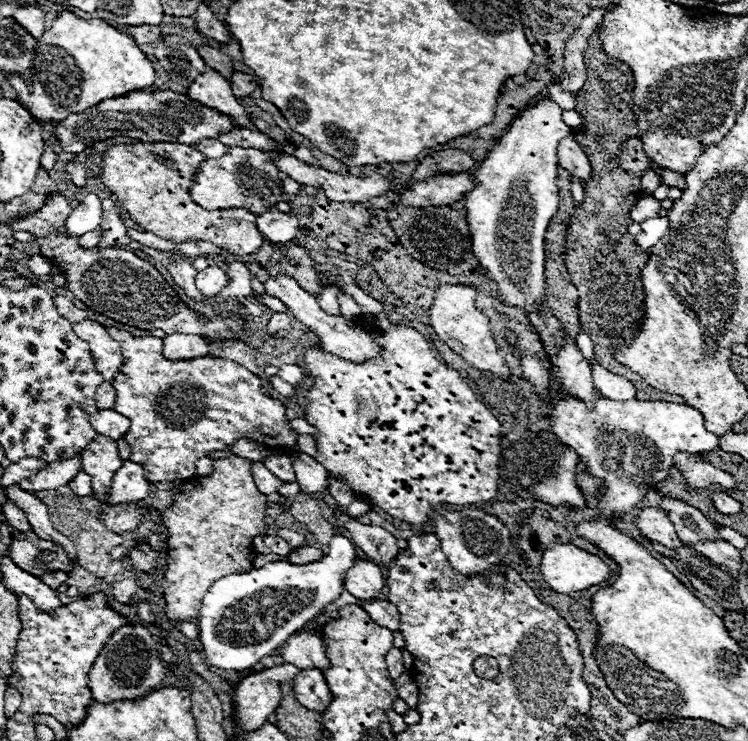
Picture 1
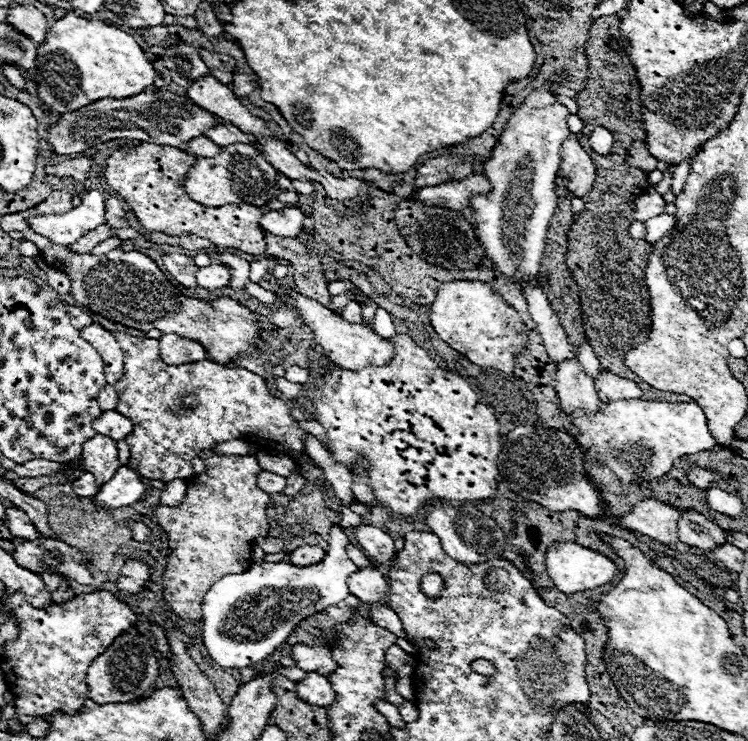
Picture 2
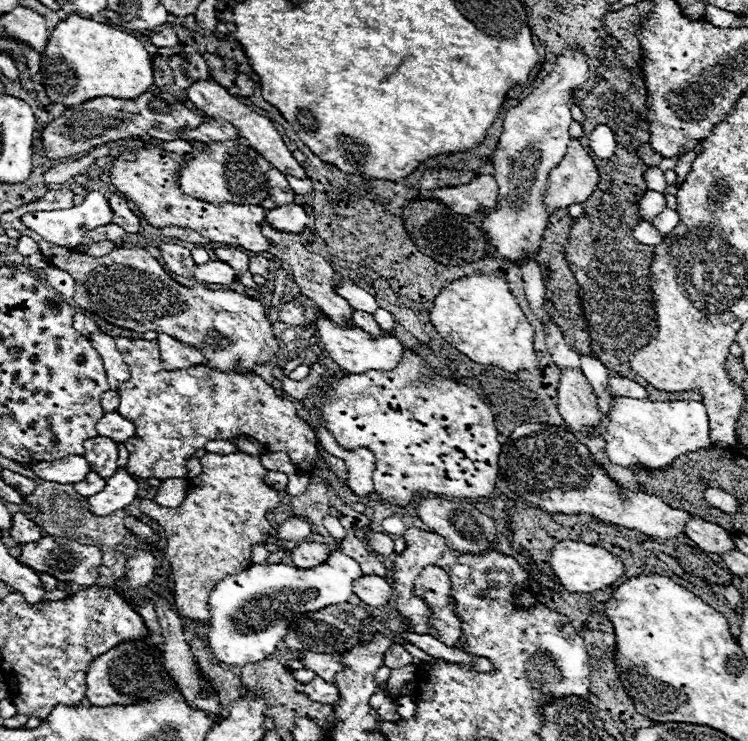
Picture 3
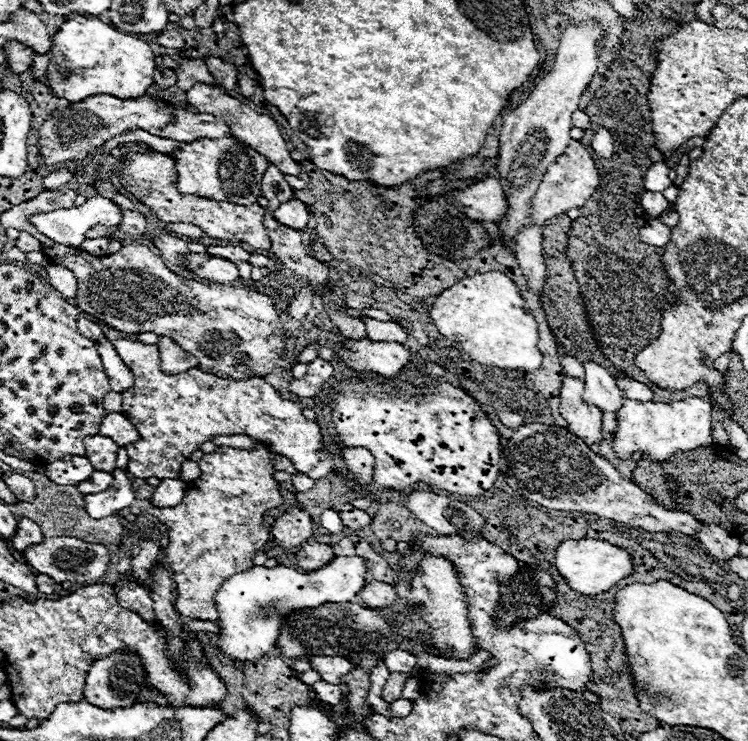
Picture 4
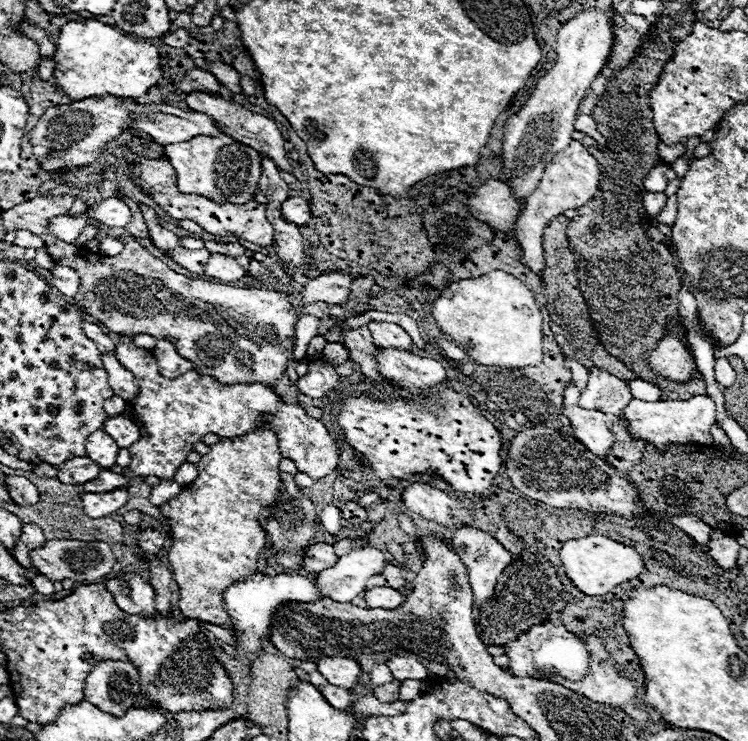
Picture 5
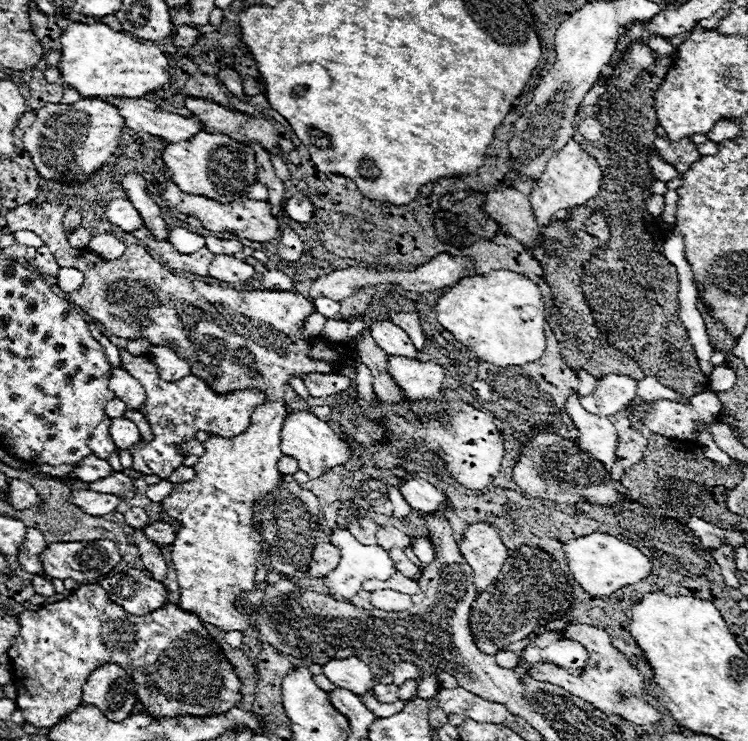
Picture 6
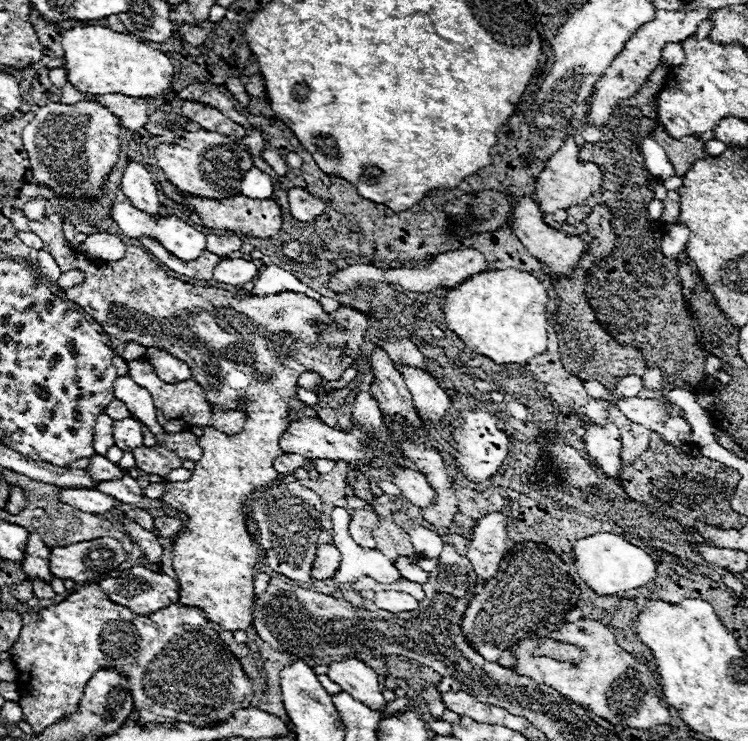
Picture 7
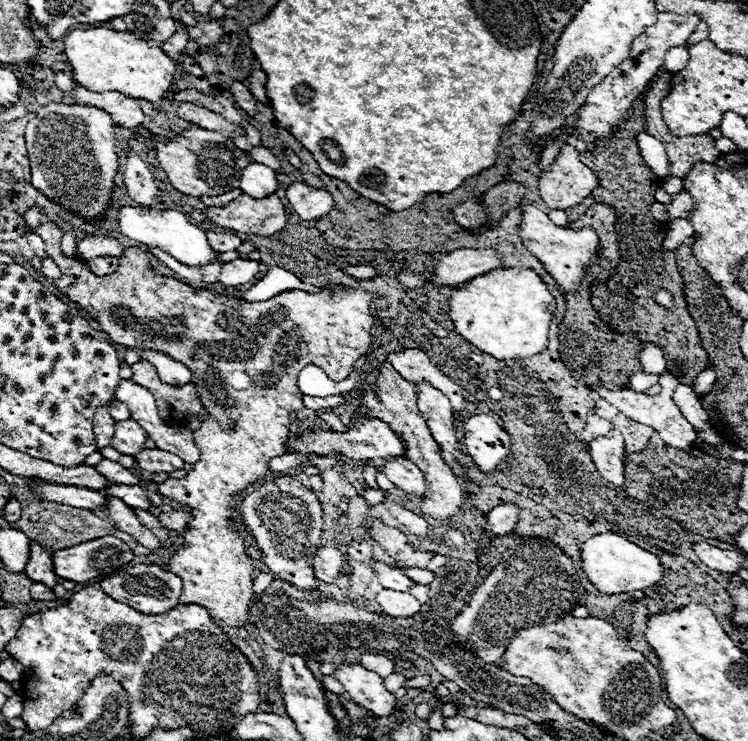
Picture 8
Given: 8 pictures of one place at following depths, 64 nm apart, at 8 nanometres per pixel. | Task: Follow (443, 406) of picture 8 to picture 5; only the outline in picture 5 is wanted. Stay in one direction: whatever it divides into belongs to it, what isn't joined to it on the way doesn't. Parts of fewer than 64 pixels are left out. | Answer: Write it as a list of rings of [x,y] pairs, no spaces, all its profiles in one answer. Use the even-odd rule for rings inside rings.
[[[376,348],[378,372],[386,380],[396,380],[404,386],[430,388],[446,380],[446,370],[432,358],[418,358],[412,352],[398,348]]]

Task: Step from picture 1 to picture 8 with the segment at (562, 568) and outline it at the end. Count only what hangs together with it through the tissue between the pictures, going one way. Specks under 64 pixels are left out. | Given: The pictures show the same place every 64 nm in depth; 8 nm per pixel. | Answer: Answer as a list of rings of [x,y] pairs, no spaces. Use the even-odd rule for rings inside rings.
[[[612,532],[596,534],[596,536],[588,538],[586,542],[582,542],[580,544],[580,560],[582,560],[582,570],[588,576],[588,580],[604,594],[646,590],[662,578],[662,564],[652,552],[648,552]]]

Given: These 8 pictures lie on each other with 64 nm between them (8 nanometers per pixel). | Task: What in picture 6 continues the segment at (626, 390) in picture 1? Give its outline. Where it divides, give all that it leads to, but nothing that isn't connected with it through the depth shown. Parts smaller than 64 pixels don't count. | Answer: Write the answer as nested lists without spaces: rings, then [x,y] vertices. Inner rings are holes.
[[[650,376],[644,378],[644,380],[640,380],[640,382],[636,384],[636,396],[642,398],[642,400],[646,400],[646,402],[654,402],[654,400],[658,400],[658,398],[678,400],[678,402],[688,402],[686,398],[678,396],[674,390],[662,386],[656,378],[650,378]]]

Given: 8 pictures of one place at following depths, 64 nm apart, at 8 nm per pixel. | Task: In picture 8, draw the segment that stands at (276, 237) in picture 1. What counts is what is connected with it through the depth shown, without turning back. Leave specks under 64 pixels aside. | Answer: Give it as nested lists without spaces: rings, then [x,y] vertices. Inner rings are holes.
[[[294,182],[286,190],[286,194],[288,194],[288,202],[292,204],[294,212],[302,220],[318,220],[324,214],[328,214],[334,206],[334,200],[326,190],[316,190],[302,182]]]

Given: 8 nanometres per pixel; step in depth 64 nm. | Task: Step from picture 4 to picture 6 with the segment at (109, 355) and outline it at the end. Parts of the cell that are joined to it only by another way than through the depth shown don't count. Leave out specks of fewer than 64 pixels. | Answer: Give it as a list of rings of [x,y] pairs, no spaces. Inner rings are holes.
[[[114,368],[114,374],[110,376],[110,390],[114,390],[116,398],[122,398],[122,402],[126,402],[126,406],[134,410],[138,410],[146,398],[146,392],[142,390],[140,382],[126,374],[124,368]]]

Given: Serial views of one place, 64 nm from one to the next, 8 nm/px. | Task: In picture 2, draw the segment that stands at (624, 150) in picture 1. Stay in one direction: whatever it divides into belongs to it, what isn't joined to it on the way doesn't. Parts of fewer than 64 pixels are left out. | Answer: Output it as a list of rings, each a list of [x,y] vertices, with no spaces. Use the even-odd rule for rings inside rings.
[[[634,142],[630,148],[628,148],[628,156],[626,156],[626,162],[634,168],[640,168],[642,172],[652,172],[658,164],[658,160],[654,156],[650,156],[648,148],[644,142]]]

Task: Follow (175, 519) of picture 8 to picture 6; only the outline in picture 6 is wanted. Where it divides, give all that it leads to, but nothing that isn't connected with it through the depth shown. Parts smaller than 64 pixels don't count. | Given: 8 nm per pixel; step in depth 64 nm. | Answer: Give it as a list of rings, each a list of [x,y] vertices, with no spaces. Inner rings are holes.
[[[154,522],[144,528],[144,534],[158,546],[172,544],[176,536],[176,526],[172,522]]]

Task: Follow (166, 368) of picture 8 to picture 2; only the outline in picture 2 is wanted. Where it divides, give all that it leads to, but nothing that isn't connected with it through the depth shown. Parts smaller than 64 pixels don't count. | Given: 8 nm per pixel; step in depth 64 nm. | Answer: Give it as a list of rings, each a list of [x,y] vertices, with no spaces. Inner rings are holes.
[[[163,334],[159,342],[160,356],[164,362],[170,365],[198,362],[202,358],[208,358],[204,347],[192,339],[176,334]]]

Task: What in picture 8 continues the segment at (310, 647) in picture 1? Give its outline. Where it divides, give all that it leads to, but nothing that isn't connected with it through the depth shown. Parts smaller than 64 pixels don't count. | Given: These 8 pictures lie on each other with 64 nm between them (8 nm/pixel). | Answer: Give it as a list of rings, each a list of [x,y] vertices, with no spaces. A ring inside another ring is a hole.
[[[342,664],[332,676],[344,686],[354,702],[368,708],[376,716],[388,716],[394,710],[394,694],[384,688],[384,680],[376,672],[366,670],[362,664]]]

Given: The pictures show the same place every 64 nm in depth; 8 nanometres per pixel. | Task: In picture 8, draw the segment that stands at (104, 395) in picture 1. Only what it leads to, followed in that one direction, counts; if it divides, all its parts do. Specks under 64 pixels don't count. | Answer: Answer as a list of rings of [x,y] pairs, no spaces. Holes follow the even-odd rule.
[[[114,400],[114,402],[110,404],[110,416],[112,416],[116,422],[122,422],[122,420],[130,418],[130,410],[128,410],[128,406],[126,406],[124,402]]]

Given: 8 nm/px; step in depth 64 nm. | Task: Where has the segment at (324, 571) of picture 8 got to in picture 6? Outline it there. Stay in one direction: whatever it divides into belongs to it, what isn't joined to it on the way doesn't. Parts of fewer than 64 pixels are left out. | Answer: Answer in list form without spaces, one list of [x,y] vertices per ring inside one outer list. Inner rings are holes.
[[[322,542],[322,544],[316,544],[314,546],[314,552],[312,552],[312,558],[310,558],[310,564],[308,564],[308,572],[312,576],[326,576],[330,570],[334,570],[340,562],[340,550],[330,544],[330,542]]]

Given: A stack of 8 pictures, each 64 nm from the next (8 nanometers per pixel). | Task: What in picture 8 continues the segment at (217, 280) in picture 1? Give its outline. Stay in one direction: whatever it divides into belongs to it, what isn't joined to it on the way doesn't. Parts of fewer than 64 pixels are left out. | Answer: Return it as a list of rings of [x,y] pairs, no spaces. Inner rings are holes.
[[[234,260],[234,262],[226,262],[220,270],[218,282],[224,286],[240,286],[240,284],[248,284],[256,278],[256,274],[260,272],[260,264],[254,260]]]

